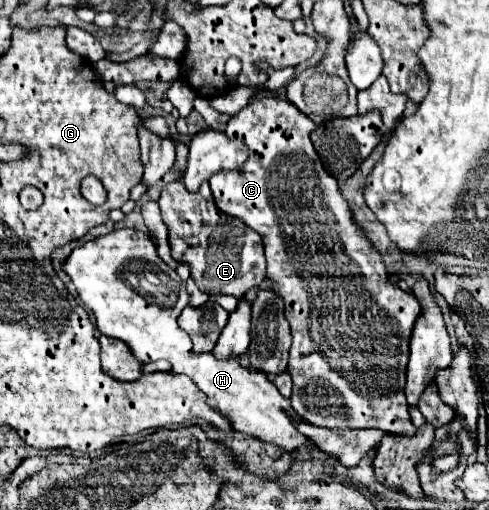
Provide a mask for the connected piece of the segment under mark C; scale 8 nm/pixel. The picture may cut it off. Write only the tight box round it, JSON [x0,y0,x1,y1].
[211,96,421,436]

